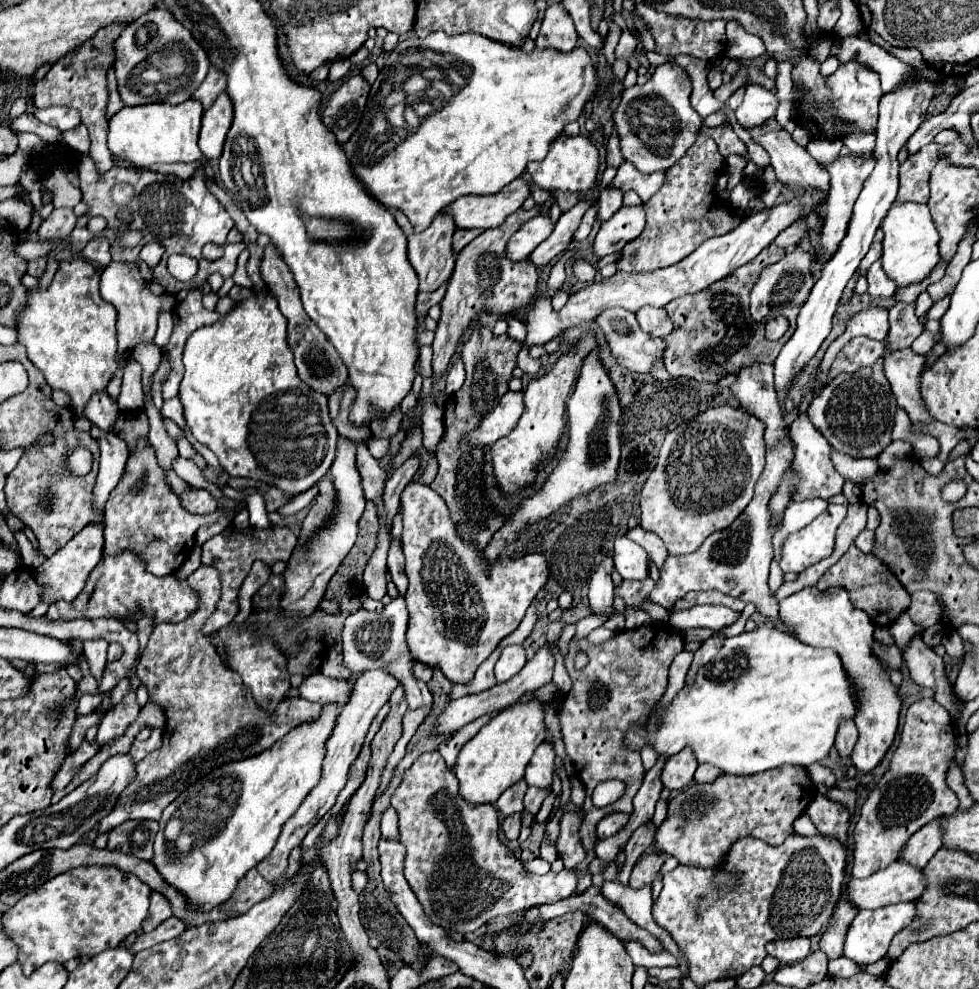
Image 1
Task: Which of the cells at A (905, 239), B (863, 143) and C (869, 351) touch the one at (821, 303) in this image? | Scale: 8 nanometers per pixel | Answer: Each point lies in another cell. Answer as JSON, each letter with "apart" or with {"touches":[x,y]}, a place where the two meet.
{"A":{"touches":[886,215]},"B":{"touches":[874,143]},"C":"apart"}

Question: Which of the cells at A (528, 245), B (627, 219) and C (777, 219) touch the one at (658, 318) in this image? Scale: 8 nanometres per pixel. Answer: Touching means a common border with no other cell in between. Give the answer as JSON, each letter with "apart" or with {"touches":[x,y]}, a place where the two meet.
{"A":"apart","B":"apart","C":{"touches":[649,305]}}

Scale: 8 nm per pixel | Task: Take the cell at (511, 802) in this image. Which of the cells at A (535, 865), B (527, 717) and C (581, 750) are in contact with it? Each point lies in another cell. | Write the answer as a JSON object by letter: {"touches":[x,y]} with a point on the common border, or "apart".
{"A":"apart","B":{"touches":[506,789]},"C":"apart"}

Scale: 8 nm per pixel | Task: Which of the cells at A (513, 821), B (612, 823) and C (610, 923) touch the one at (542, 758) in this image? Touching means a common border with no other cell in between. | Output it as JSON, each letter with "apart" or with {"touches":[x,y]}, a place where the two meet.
{"A":"apart","B":"apart","C":"apart"}

